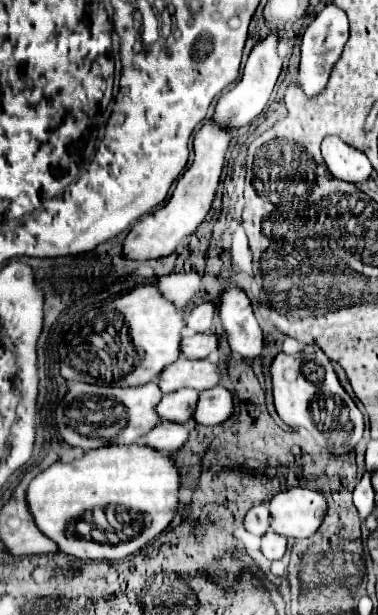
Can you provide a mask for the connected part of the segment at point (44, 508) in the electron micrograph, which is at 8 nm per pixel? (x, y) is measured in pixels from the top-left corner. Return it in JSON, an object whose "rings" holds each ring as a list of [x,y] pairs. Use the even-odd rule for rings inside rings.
{"rings":[[[144,444],[104,446],[88,450],[80,460],[68,464],[56,462],[48,470],[40,472],[28,486],[28,506],[38,528],[60,546],[60,552],[80,560],[120,560],[138,552],[168,528],[178,510],[180,484],[182,478],[178,464],[168,452],[160,452]],[[116,504],[144,516],[144,530],[140,536],[120,542],[118,546],[84,540],[76,534],[68,536],[68,528],[74,526],[86,510]]]}

